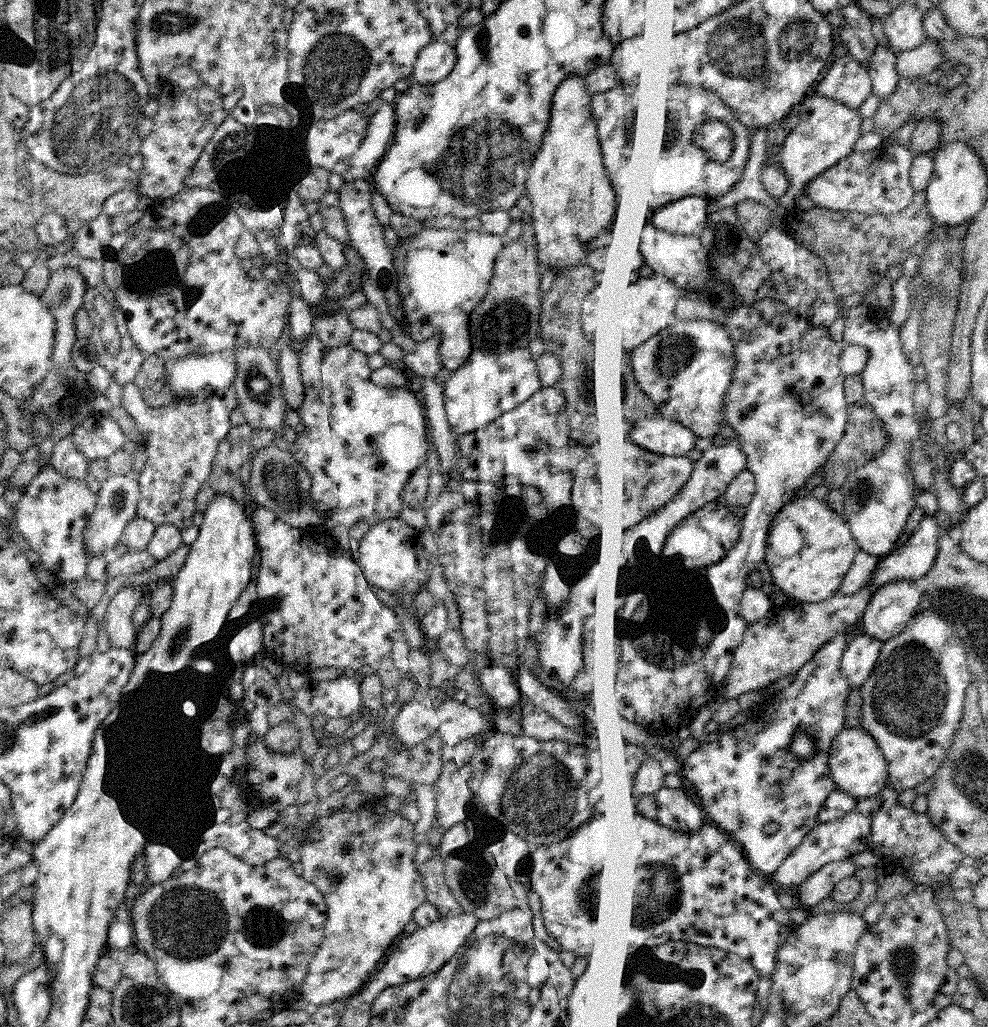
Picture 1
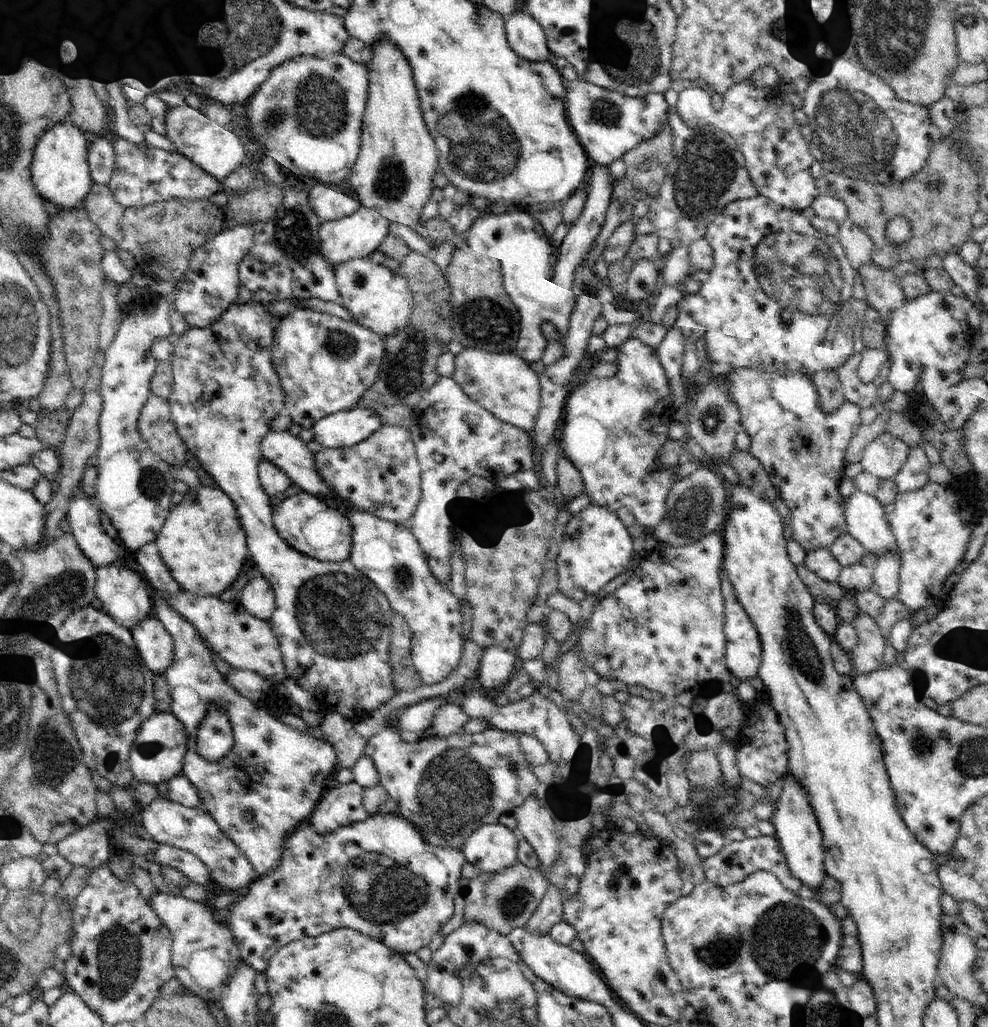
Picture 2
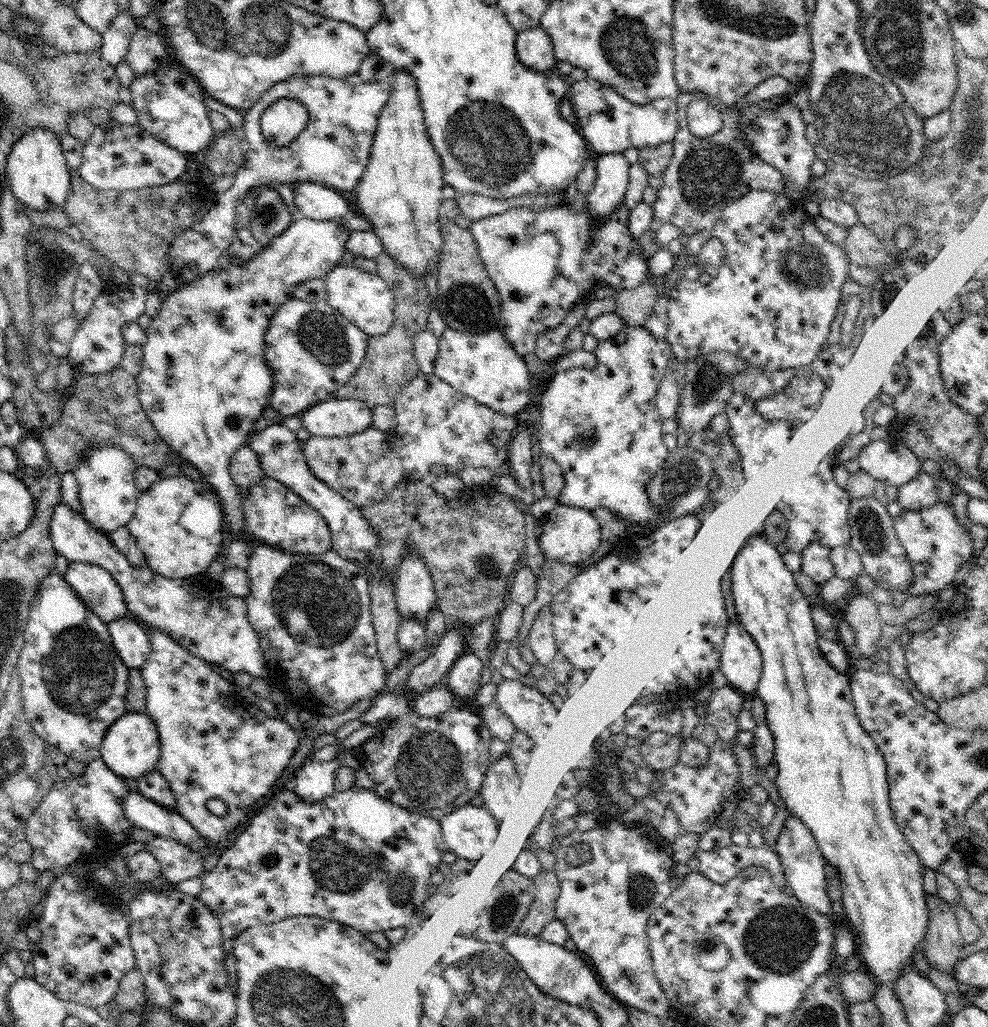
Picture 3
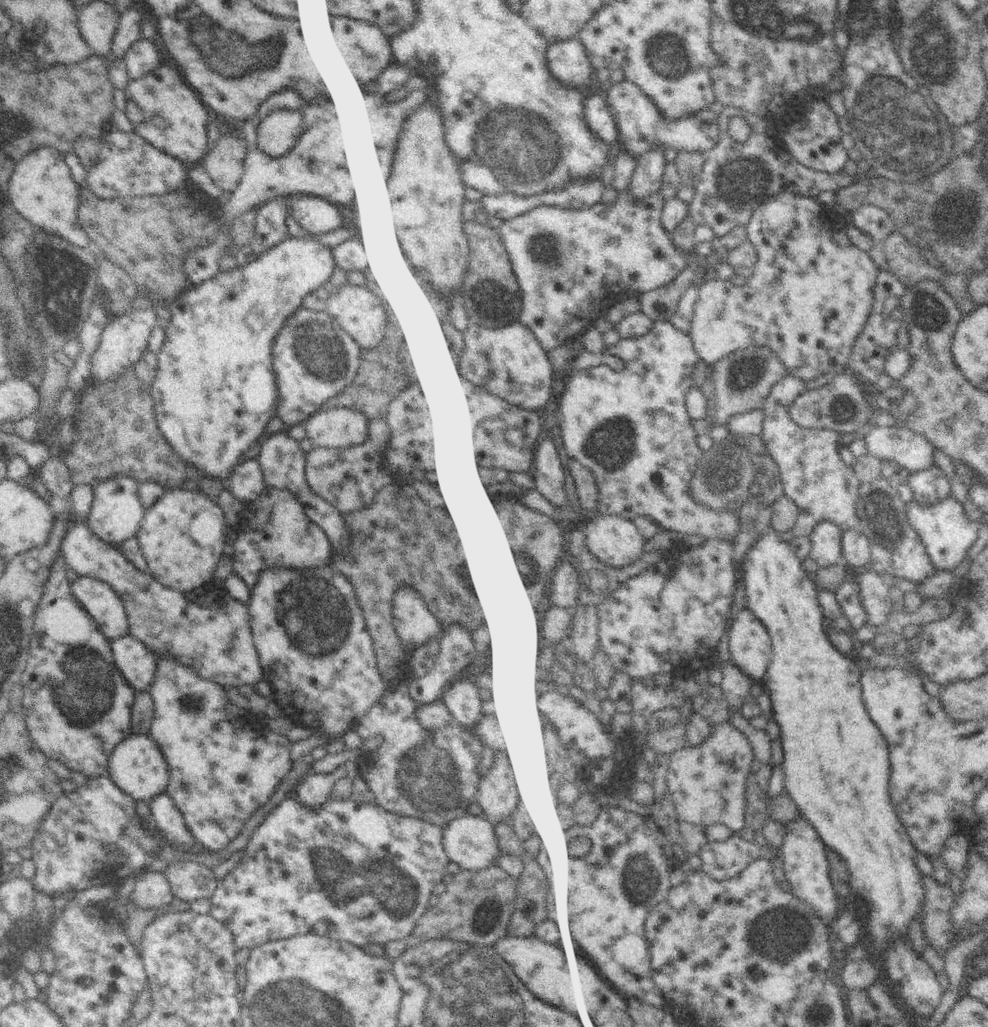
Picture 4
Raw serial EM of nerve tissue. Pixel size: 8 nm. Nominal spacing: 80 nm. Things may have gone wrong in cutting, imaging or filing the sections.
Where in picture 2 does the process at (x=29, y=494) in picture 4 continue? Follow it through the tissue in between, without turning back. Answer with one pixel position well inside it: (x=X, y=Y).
(x=14, y=514)

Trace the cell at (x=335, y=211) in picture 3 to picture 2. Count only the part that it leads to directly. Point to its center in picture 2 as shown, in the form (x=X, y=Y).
(x=329, y=203)

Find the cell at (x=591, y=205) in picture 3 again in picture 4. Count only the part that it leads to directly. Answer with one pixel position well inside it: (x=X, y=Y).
(x=646, y=184)

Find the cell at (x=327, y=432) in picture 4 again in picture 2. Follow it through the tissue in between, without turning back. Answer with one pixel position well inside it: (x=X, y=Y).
(x=345, y=429)

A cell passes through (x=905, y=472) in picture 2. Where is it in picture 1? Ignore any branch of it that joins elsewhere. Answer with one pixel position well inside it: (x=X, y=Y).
(x=64, y=458)

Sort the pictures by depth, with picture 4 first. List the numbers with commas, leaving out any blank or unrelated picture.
4, 3, 1, 2

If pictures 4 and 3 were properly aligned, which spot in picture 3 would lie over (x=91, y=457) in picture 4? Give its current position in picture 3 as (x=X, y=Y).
(x=77, y=443)

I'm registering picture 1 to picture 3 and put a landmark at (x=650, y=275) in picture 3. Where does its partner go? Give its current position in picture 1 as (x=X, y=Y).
(x=314, y=293)

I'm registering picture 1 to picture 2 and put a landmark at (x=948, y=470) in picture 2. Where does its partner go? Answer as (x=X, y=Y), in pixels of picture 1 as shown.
(x=38, y=451)

